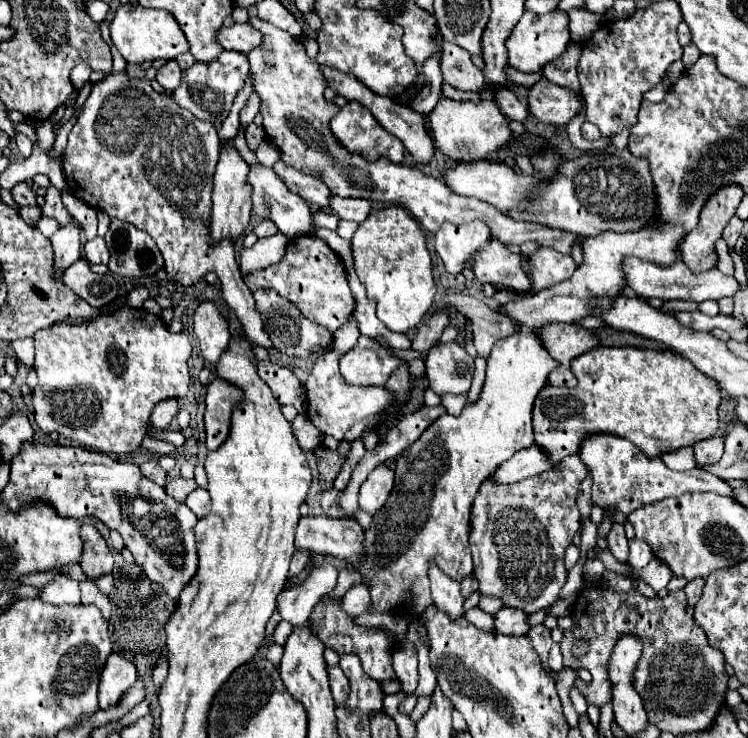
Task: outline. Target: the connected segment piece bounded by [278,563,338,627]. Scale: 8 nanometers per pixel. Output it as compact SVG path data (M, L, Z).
M324 563L322 567L310 571L304 583L300 583L298 587L282 591L278 595L278 611L282 613L282 619L290 621L294 627L304 623L322 595L336 587L336 579L338 569L330 563Z

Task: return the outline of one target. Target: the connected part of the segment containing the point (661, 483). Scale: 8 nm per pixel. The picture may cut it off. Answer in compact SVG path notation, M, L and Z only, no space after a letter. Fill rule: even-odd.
M594 433L586 435L580 443L580 459L592 471L594 485L592 485L592 501L602 509L618 509L630 515L634 509L642 505L650 505L662 501L666 497L678 497L686 491L712 491L718 495L732 497L732 487L718 479L712 473L696 467L692 471L672 471L668 469L658 457L648 459L638 447L628 443L628 439L620 439L618 435L608 433Z

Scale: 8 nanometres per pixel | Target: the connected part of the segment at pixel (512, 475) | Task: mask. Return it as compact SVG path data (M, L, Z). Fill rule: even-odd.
M534 443L532 447L522 449L512 459L504 461L494 471L494 475L496 475L496 481L500 481L500 483L516 483L520 479L544 473L548 469L552 469L550 455L546 455L544 449Z

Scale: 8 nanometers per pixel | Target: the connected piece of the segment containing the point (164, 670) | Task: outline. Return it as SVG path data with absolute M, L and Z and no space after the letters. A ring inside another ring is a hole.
M158 659L156 667L154 667L154 671L152 671L152 681L154 681L154 685L160 687L160 685L164 683L166 675L168 675L168 663L166 663L166 659Z

